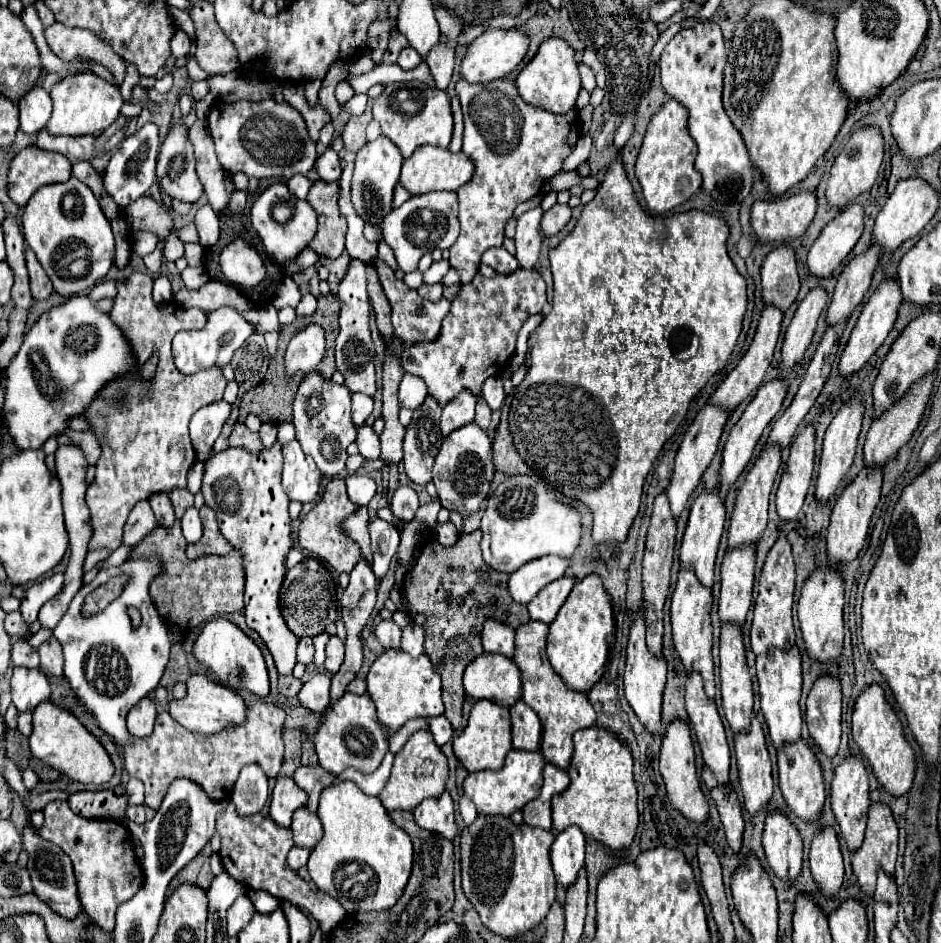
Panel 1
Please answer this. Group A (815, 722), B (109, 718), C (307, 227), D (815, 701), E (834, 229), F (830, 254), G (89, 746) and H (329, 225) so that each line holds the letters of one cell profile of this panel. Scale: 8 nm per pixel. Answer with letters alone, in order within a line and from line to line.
A D
B
C
E F
G
H

